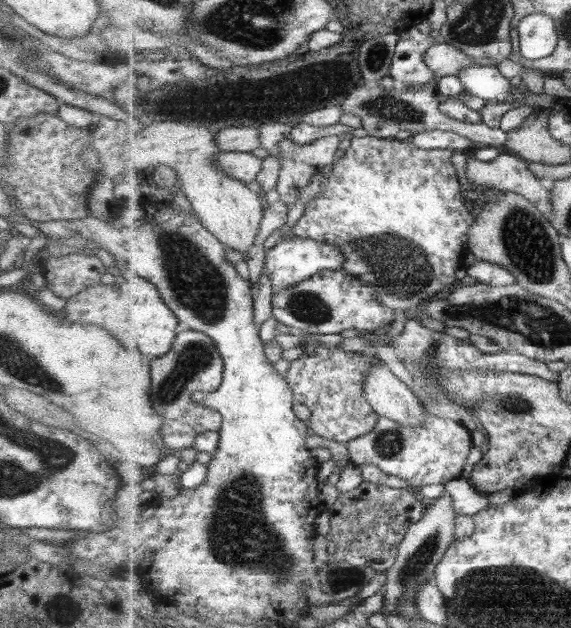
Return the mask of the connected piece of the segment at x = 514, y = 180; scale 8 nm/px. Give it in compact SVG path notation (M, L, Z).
M507 150L490 161L480 161L475 157L466 160L464 173L472 187L494 188L498 191L524 195L524 198L550 205L549 215L554 213L552 191L546 191L528 169L529 161Z

